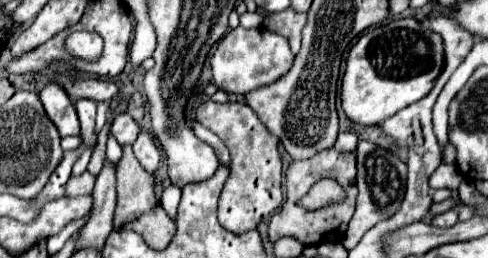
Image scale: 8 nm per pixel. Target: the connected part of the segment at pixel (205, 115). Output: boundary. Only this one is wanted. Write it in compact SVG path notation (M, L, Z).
M202 102L196 110L196 120L214 132L230 152L230 178L218 202L220 224L234 234L254 230L260 220L270 216L282 202L282 160L278 152L280 140L272 136L266 126L262 126L258 116L246 104L240 102Z

